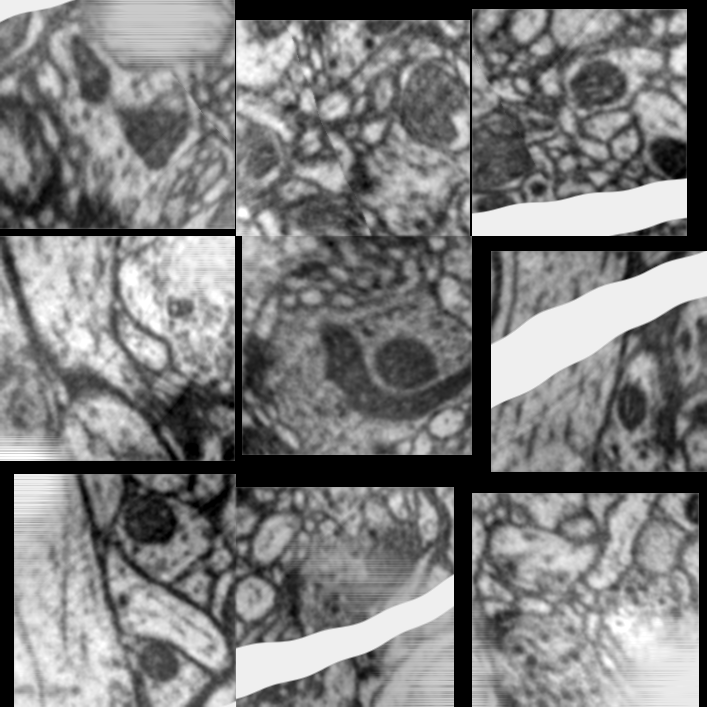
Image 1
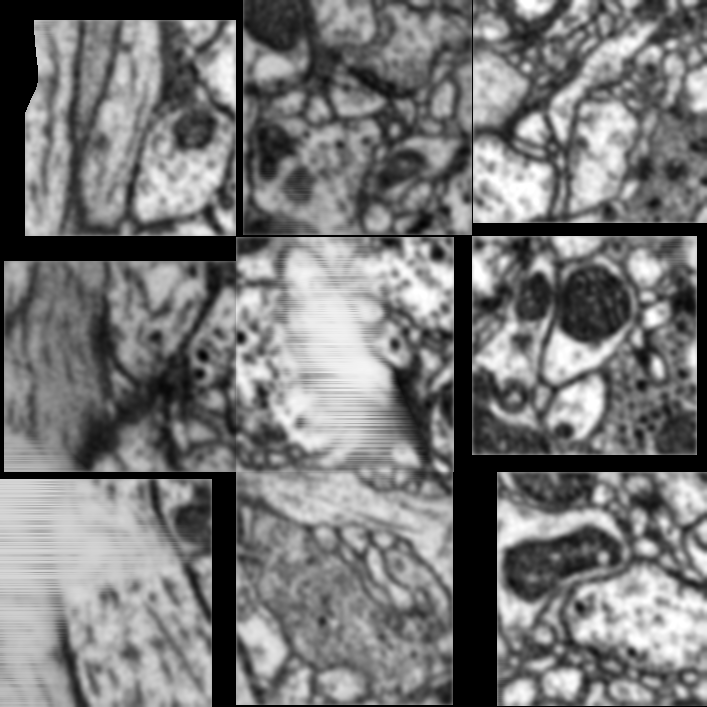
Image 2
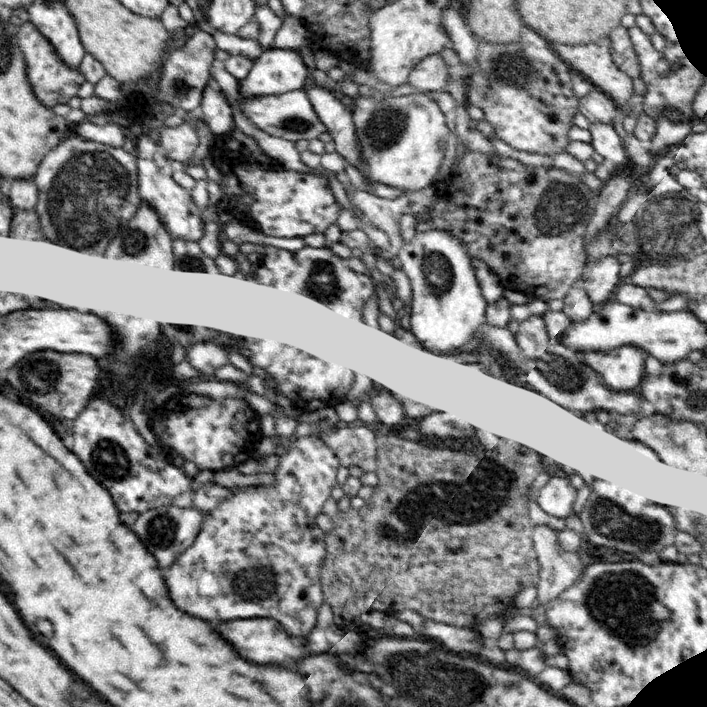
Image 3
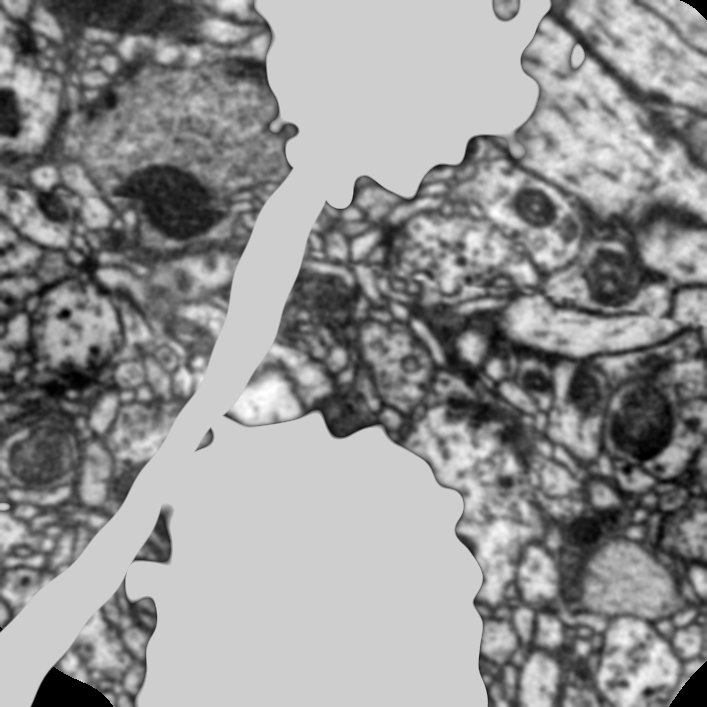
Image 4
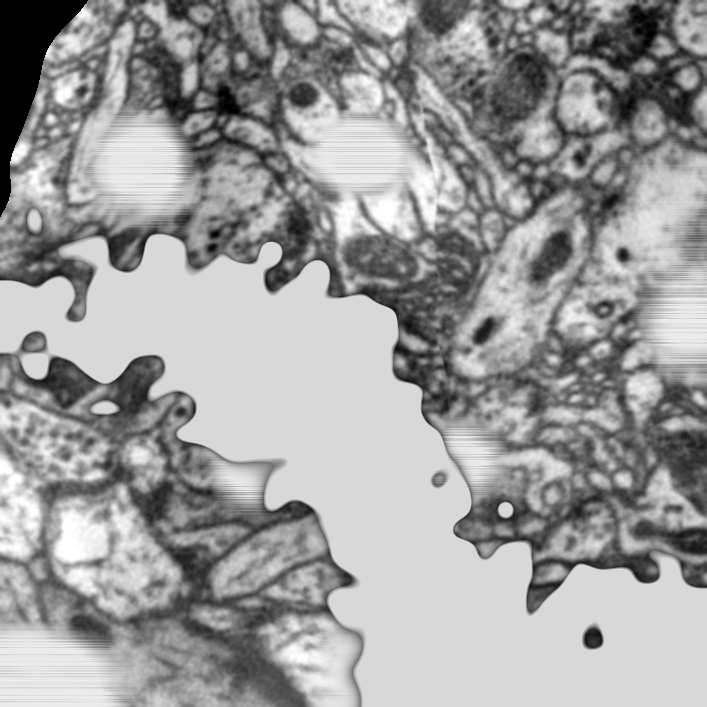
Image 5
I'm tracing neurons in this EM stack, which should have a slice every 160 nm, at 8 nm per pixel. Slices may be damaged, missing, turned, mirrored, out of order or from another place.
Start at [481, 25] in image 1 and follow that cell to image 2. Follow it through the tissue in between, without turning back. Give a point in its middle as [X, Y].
[400, 61]

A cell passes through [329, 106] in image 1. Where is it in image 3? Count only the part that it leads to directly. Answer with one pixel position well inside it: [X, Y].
[601, 279]

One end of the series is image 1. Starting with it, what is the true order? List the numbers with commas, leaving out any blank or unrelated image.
1, 3, 4, 2, 5

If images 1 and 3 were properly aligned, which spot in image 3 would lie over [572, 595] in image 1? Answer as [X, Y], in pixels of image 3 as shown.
[454, 133]

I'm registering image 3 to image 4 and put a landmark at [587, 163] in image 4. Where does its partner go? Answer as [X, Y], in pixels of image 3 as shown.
[50, 491]

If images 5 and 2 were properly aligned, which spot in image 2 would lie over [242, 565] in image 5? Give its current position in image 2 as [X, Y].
[193, 457]

